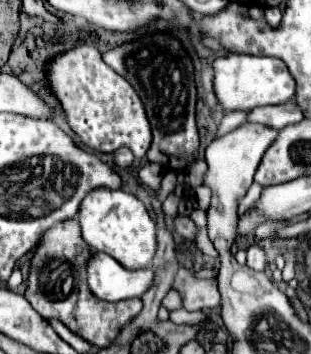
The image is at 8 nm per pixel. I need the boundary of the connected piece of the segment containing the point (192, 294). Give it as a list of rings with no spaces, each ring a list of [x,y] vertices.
[[[181,267],[175,275],[173,289],[183,293],[183,307],[187,311],[199,311],[205,307],[219,307],[221,297],[215,281],[201,281],[193,277],[191,269]]]

